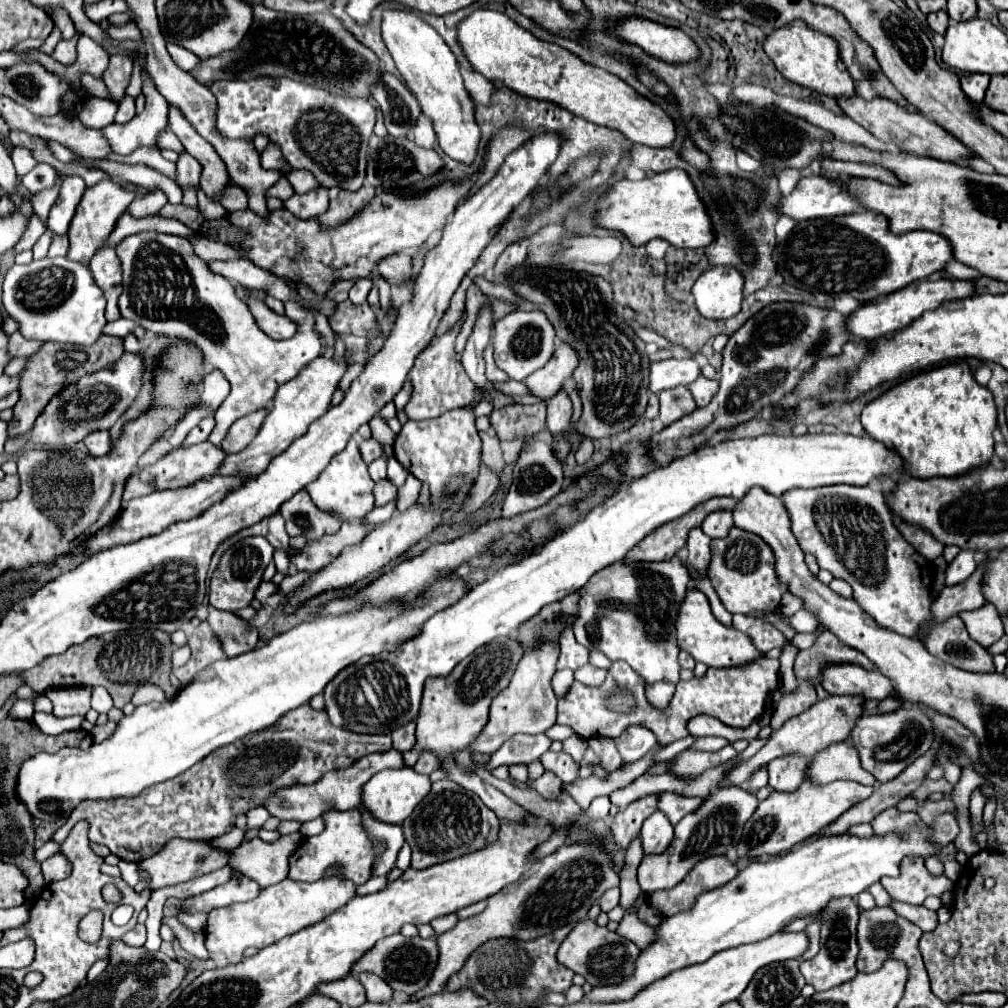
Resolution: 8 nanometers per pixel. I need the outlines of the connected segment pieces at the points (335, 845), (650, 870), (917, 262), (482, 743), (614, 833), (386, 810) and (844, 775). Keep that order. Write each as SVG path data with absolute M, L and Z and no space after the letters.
M347 810L347 812L325 812L323 814L327 828L317 834L305 838L299 848L289 858L289 878L291 880L303 880L303 882L317 882L325 876L329 868L339 868L339 876L345 880L351 880L353 884L361 886L369 880L373 860L377 850L371 846L371 840L367 838L363 826L361 826L361 814L359 810Z
M721 788L715 794L711 794L695 814L685 816L675 826L675 838L663 854L643 856L643 862L639 864L637 870L637 882L641 892L651 894L655 890L673 888L679 880L683 880L683 876L687 876L691 866L701 858L715 854L729 854L727 850L735 848L735 844L741 840L743 824L751 818L757 804L759 804L757 798L741 788Z
M867 210L799 222L783 242L777 242L773 252L777 272L785 284L807 292L823 292L831 298L849 294L859 302L891 294L919 278L941 272L951 258L951 244L943 236L925 230L893 234L885 216Z
M539 644L539 648L527 650L521 658L517 672L513 674L509 686L495 696L489 710L489 722L485 724L483 732L477 736L475 744L471 744L473 754L493 754L501 748L505 740L513 734L541 734L555 724L555 704L557 698L551 688L551 676L555 674L559 652L555 652L555 644Z
M651 794L651 796L645 796L645 798L631 802L627 808L621 808L609 820L611 840L615 840L615 844L619 844L619 848L627 850L631 840L635 836L639 836L643 820L657 810L657 802L659 802L659 794Z
M413 768L399 770L381 770L377 772L365 786L361 794L361 806L365 806L377 820L389 824L403 824L403 820L415 810L415 806L427 796L431 790L429 776L417 774Z
M847 742L831 744L831 748L817 752L807 766L805 780L811 780L811 784L829 784L835 780L853 780L867 786L877 784L877 780L861 768L855 748Z

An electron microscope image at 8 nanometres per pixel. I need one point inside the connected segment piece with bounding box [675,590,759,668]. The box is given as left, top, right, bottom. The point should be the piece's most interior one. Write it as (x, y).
(698, 633)

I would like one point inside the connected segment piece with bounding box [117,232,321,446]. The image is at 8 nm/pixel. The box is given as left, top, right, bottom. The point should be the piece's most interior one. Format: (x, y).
(167, 289)

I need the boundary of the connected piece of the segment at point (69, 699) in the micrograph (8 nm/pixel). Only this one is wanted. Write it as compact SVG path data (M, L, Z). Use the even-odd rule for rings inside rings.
M51 688L45 692L45 696L53 702L53 714L57 718L65 716L75 716L81 714L85 716L89 710L89 700L91 700L91 688Z

